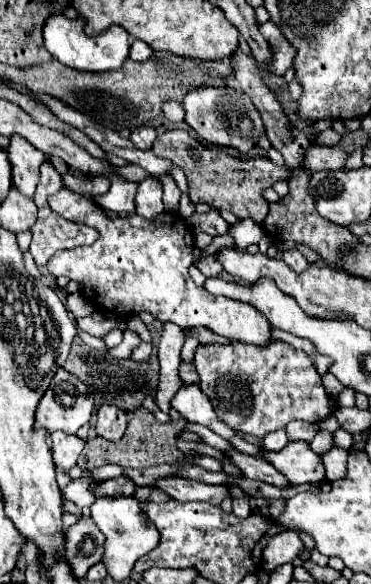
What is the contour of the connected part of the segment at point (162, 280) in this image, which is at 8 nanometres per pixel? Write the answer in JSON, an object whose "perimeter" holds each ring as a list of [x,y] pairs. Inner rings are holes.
{"perimeter":[[[67,189],[51,195],[49,207],[59,217],[85,223],[99,233],[93,245],[61,251],[49,259],[49,273],[53,277],[77,281],[81,293],[93,305],[119,317],[147,311],[155,319],[163,323],[171,321],[183,329],[207,327],[233,341],[253,345],[271,343],[271,325],[261,311],[229,297],[215,297],[193,283],[189,275],[189,267],[195,265],[193,231],[179,213],[159,213],[153,219],[143,219],[139,215],[109,219],[89,197]]]}

